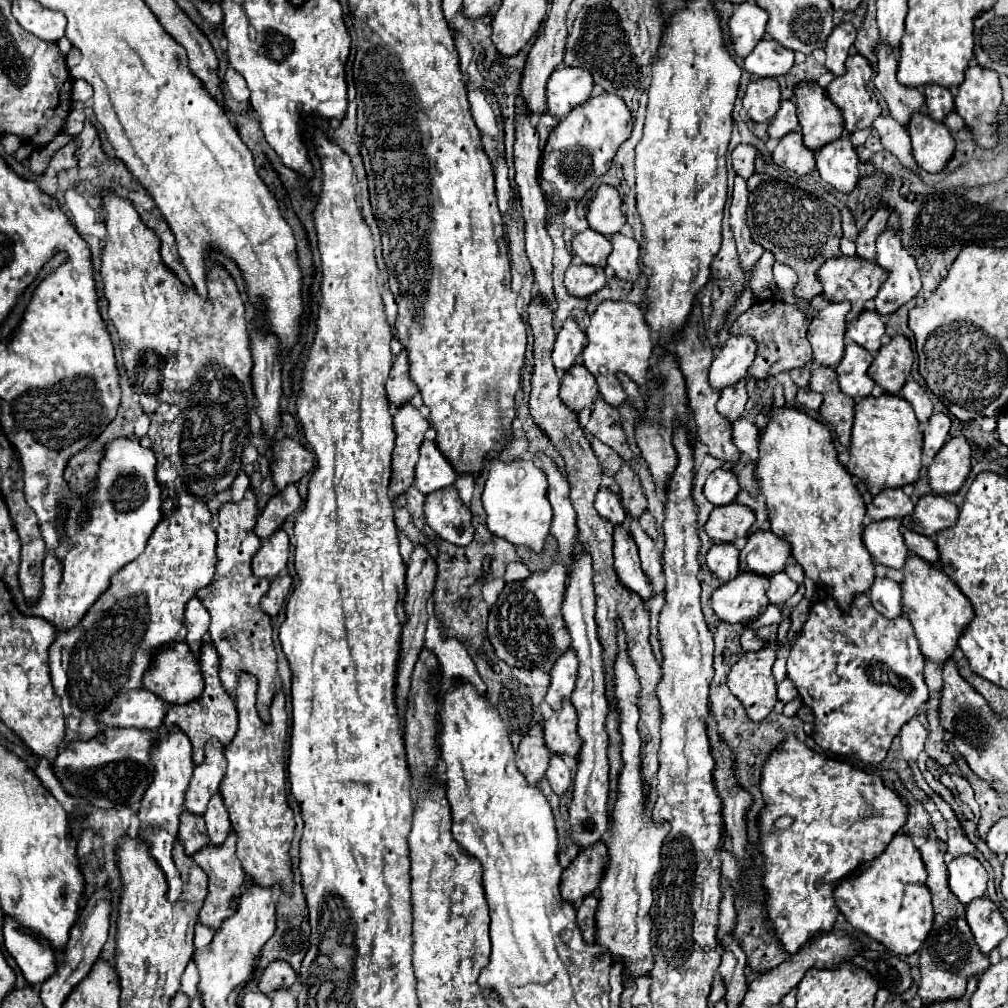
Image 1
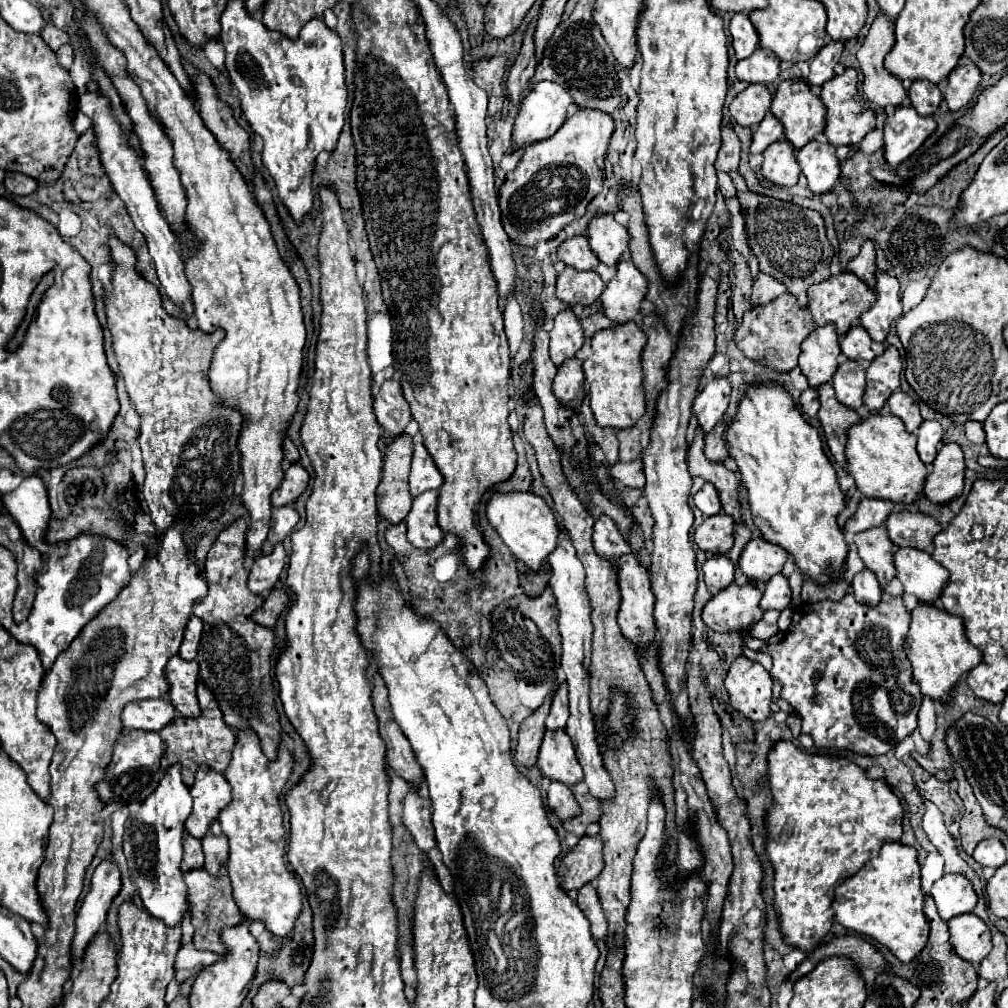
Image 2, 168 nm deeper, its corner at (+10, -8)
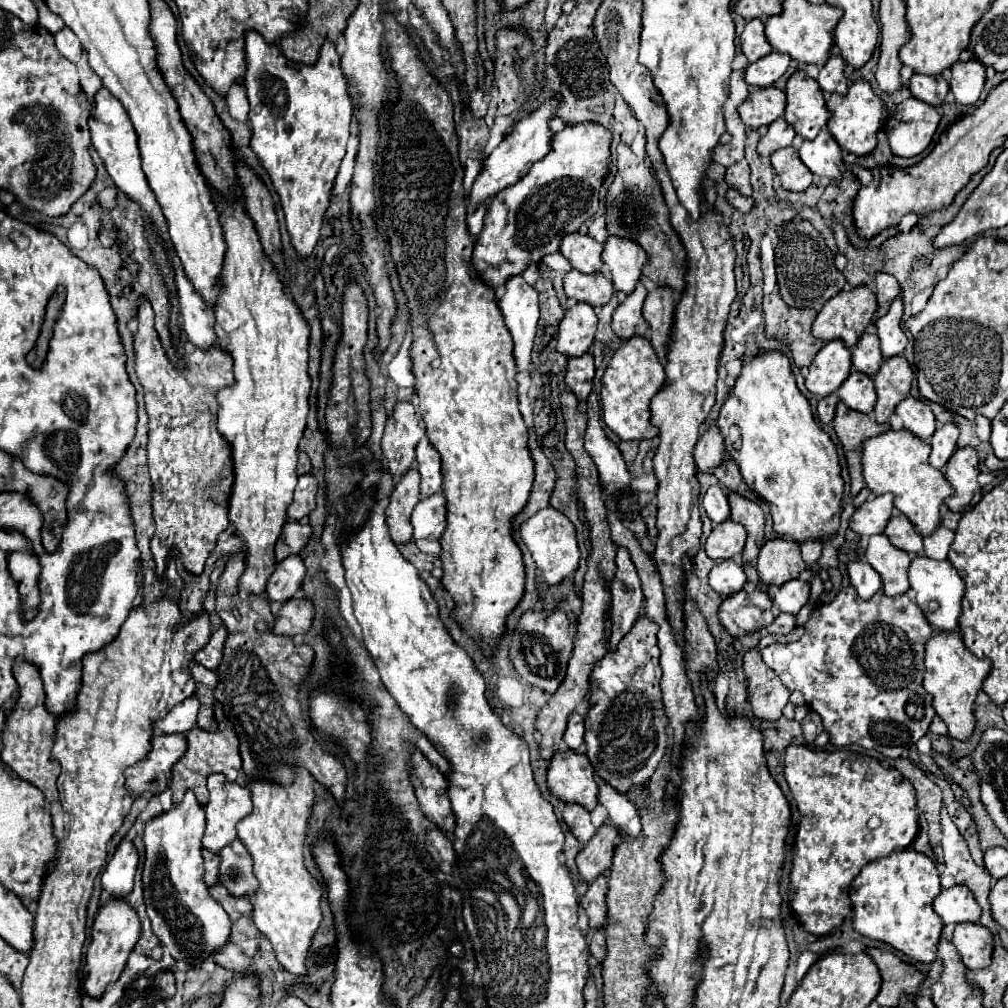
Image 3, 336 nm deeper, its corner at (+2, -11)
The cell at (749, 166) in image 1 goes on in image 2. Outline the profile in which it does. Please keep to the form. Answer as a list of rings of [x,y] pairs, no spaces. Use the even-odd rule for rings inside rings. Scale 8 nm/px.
[[[723,124],[723,144],[721,144],[715,168],[719,172],[737,170],[739,168],[739,150],[741,150],[741,144],[739,144],[735,132],[731,130],[729,124]]]

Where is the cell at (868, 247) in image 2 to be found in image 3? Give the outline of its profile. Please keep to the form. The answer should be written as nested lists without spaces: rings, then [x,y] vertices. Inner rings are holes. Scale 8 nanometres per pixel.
[[[879,273],[875,277],[875,287],[873,287],[875,295],[877,295],[877,313],[873,317],[873,325],[879,317],[883,317],[883,313],[887,313],[887,309],[891,307],[891,301],[895,301],[895,297],[901,295],[901,287],[895,281],[895,277],[887,275],[887,273]]]

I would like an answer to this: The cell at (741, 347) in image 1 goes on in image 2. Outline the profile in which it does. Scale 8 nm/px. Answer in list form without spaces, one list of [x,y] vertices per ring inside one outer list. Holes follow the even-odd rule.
[[[715,376],[707,386],[697,394],[693,412],[697,416],[699,426],[707,434],[725,414],[727,402],[729,402],[729,392],[731,392],[731,380],[729,376]]]

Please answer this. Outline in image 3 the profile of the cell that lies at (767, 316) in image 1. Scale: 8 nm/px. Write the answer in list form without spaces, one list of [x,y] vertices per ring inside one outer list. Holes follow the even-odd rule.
[[[769,293],[763,297],[763,313],[767,323],[767,337],[779,337],[789,341],[789,349],[797,367],[807,367],[825,345],[821,339],[811,335],[811,325],[817,317],[813,309],[793,309],[783,303],[779,293]],[[783,335],[789,335],[785,339]]]

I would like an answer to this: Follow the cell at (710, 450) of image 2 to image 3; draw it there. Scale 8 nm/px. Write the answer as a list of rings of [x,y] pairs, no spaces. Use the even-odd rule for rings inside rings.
[[[727,459],[721,467],[717,467],[715,469],[715,477],[717,477],[717,481],[719,481],[719,485],[723,489],[733,491],[733,493],[739,491],[741,483],[743,483],[743,477],[741,477],[741,473],[737,469],[737,463],[733,459]]]

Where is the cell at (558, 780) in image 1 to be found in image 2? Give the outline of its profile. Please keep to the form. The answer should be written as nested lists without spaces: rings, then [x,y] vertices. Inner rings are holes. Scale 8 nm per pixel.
[[[555,780],[549,784],[549,790],[547,790],[547,806],[549,806],[561,820],[579,814],[579,806],[577,806],[571,790],[569,790],[565,784],[555,782]]]

